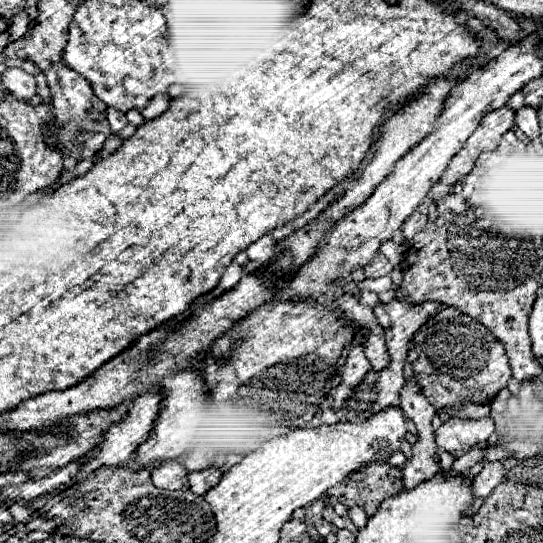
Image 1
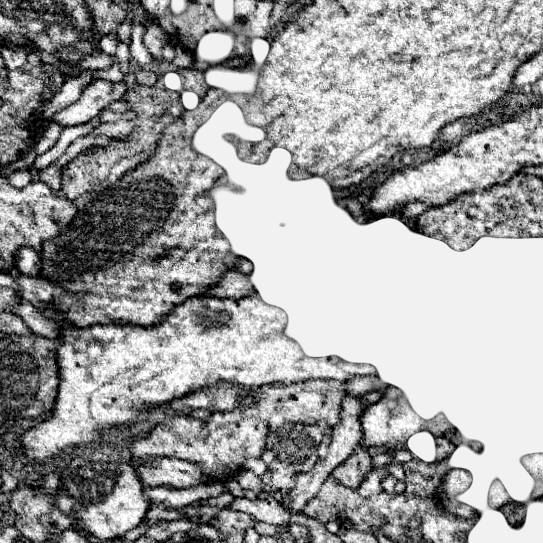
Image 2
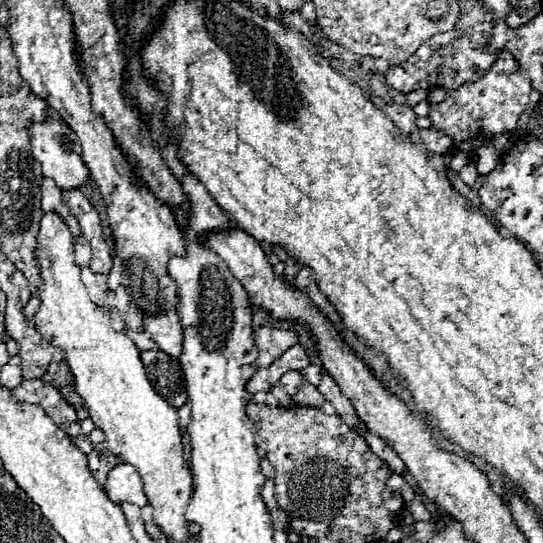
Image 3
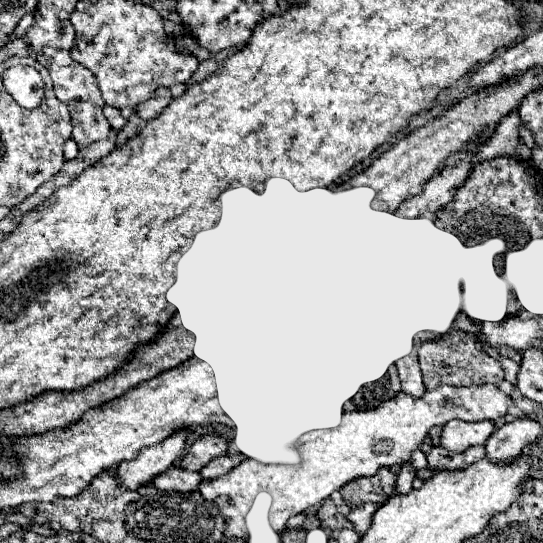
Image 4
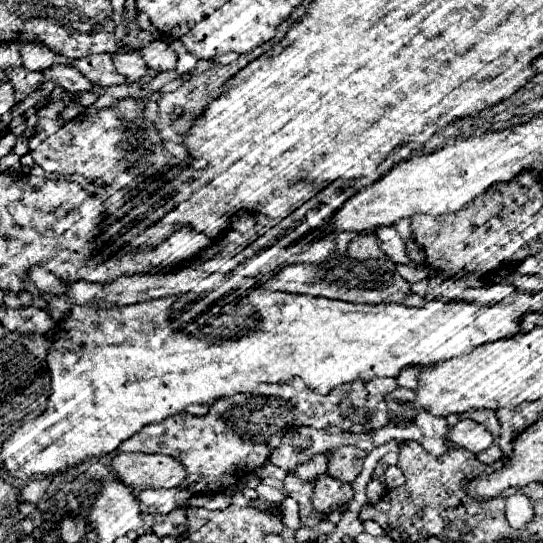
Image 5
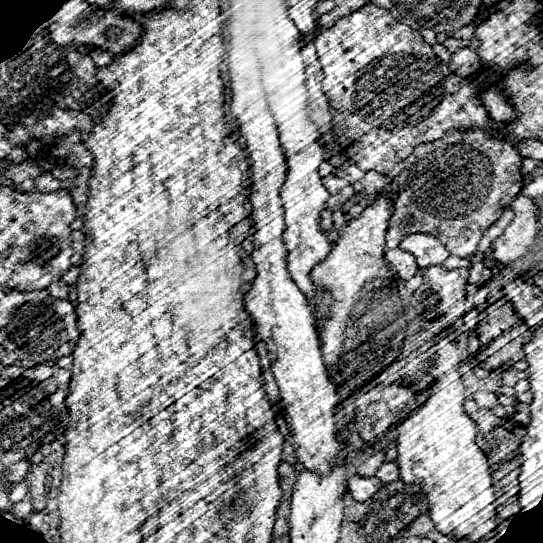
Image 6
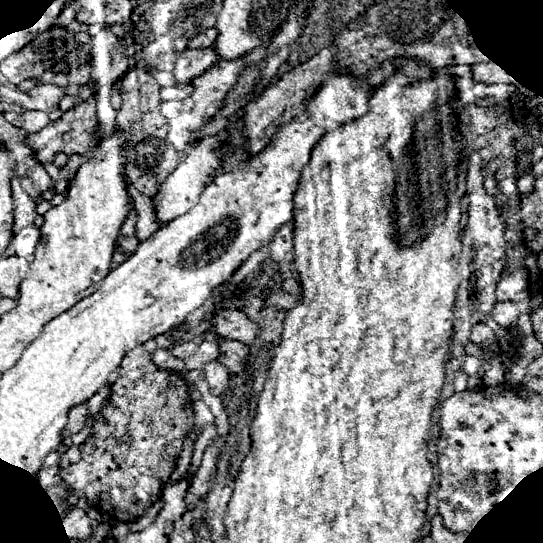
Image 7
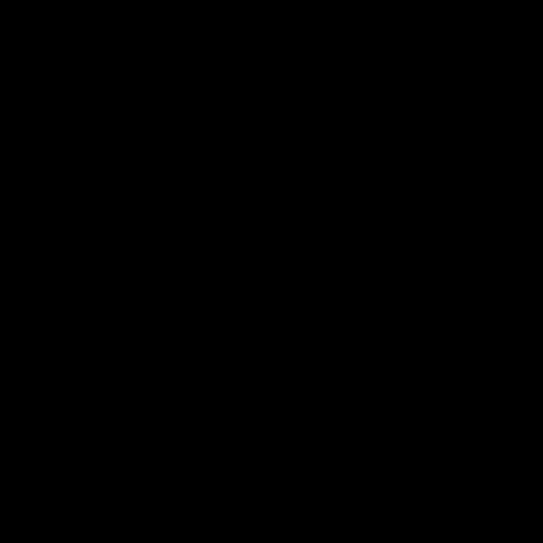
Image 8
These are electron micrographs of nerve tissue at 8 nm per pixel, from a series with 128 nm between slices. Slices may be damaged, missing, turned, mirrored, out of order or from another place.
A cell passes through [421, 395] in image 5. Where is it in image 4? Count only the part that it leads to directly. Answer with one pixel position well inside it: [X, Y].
[305, 468]

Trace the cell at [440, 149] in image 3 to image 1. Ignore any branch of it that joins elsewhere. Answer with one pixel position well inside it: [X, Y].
[159, 106]

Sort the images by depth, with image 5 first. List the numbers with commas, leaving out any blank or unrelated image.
5, 2, 7, 3, 4, 1, 6

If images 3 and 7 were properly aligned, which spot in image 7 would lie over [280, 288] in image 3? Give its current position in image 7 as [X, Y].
[262, 288]

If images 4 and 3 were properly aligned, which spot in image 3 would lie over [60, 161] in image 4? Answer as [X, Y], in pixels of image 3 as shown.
[361, 50]

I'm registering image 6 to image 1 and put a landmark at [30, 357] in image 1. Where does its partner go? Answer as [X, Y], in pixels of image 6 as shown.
[179, 511]

